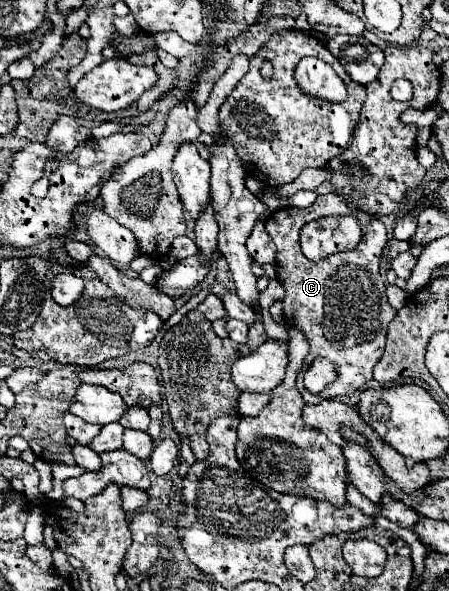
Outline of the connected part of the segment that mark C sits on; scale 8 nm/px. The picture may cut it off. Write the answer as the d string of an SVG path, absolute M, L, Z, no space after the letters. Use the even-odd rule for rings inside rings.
M327 193L319 195L307 209L283 207L273 211L265 221L265 231L277 247L277 279L285 287L283 297L283 317L285 323L303 331L309 341L309 353L303 361L303 369L297 377L297 389L305 403L319 403L323 399L351 395L373 379L373 367L383 355L387 325L395 317L393 309L385 297L385 283L379 273L379 263L383 247L387 243L385 225L375 217L365 217L361 213L363 237L353 251L333 253L321 261L311 261L299 251L299 231L305 219L314 221L319 217L349 213L349 205L341 201L339 195ZM317 357L325 357L337 367L337 379L321 393L309 393L303 385L303 375L309 363Z

